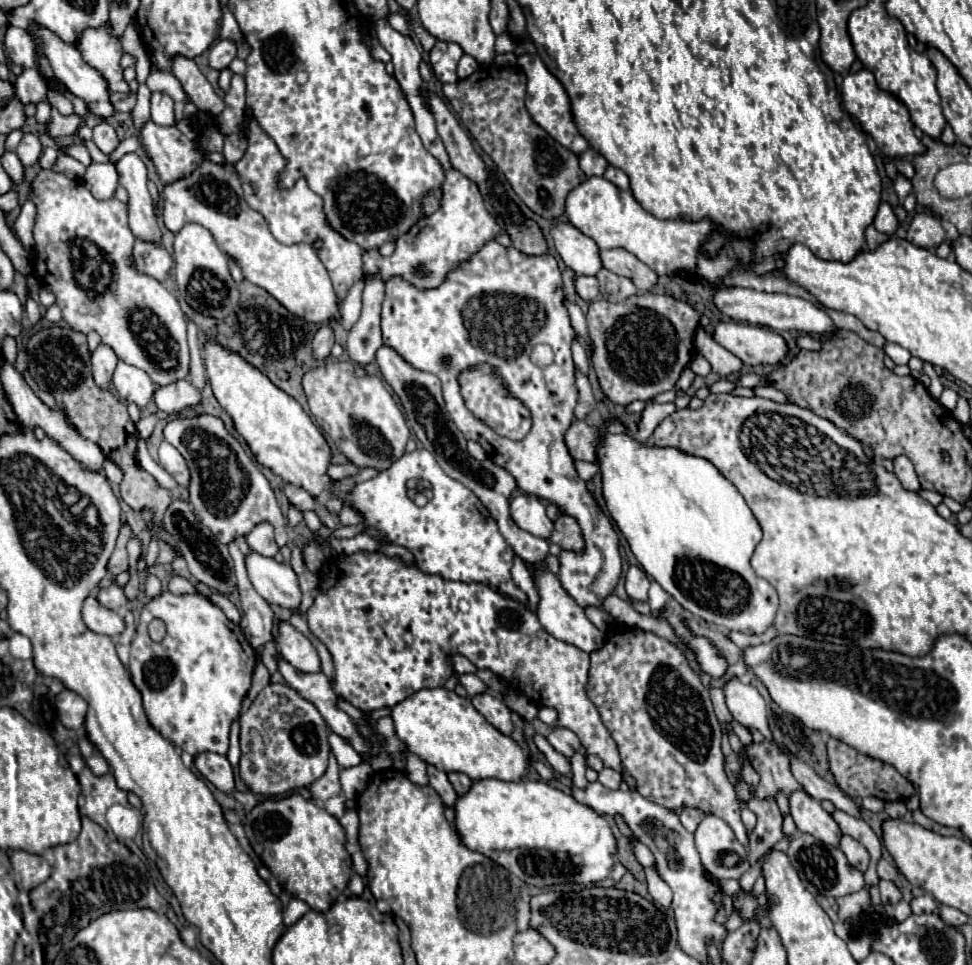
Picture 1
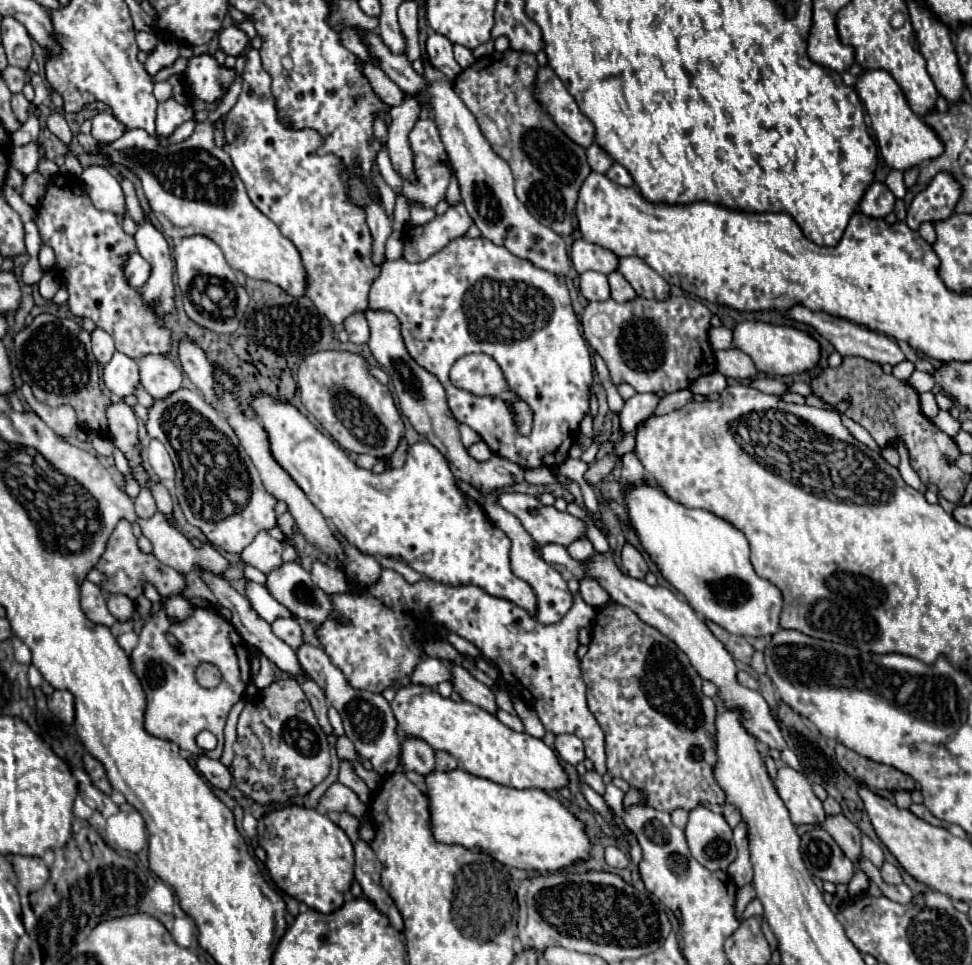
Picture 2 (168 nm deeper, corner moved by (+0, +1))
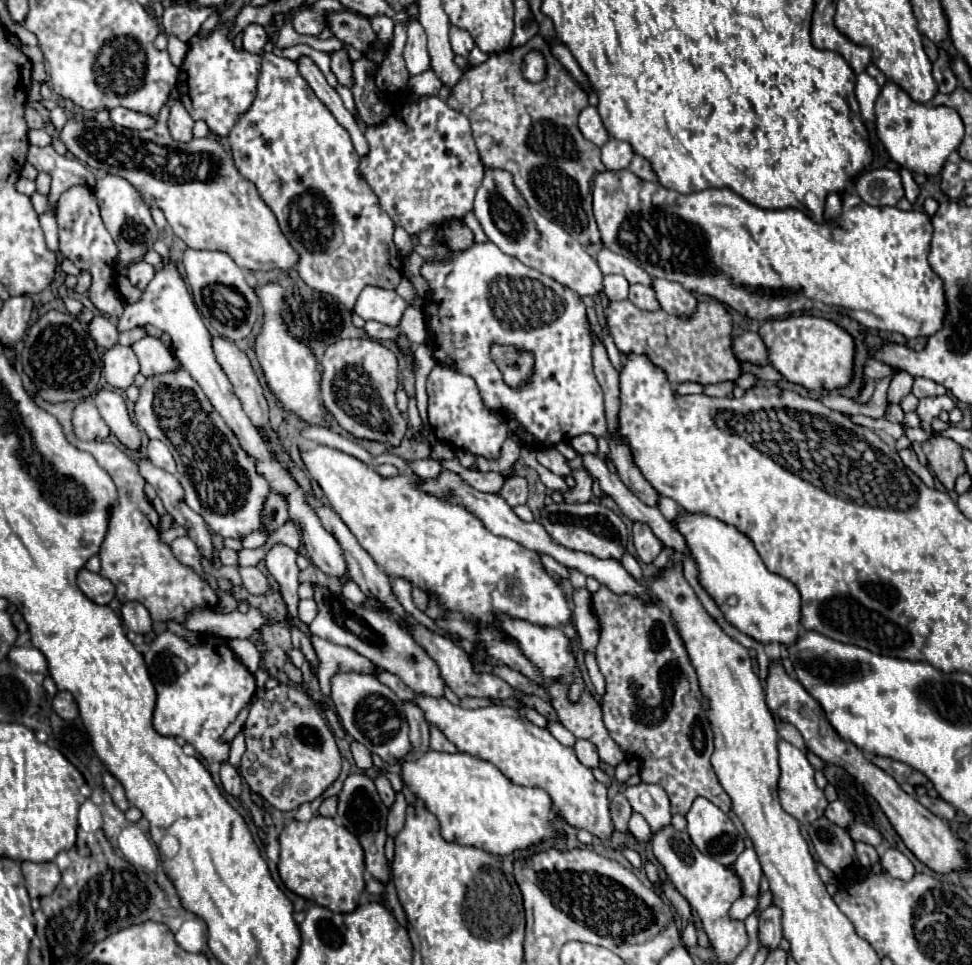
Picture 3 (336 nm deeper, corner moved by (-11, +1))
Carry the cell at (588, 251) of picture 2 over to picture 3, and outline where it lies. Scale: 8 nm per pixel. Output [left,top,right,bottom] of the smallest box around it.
[597,248,651,286]

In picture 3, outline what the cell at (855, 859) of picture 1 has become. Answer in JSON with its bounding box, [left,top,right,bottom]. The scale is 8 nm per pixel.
[825,800,853,830]

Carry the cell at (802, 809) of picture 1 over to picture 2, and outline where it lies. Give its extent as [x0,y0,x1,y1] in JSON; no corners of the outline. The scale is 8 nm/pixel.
[776,766,826,824]

